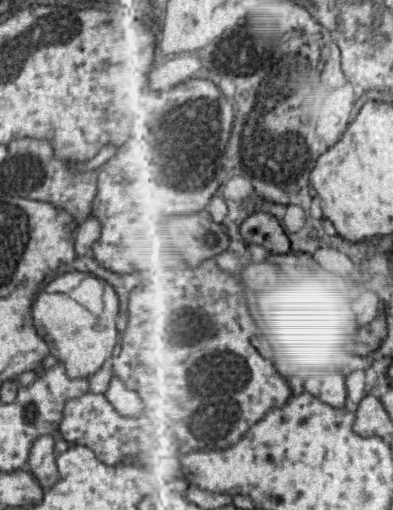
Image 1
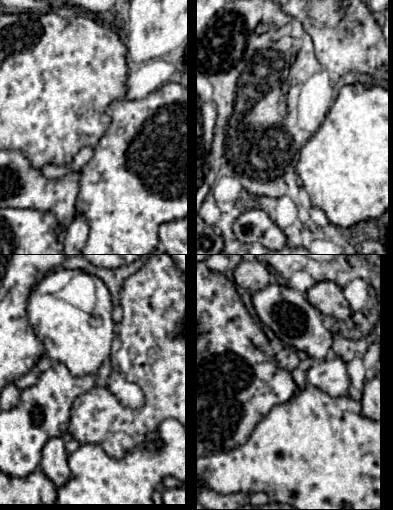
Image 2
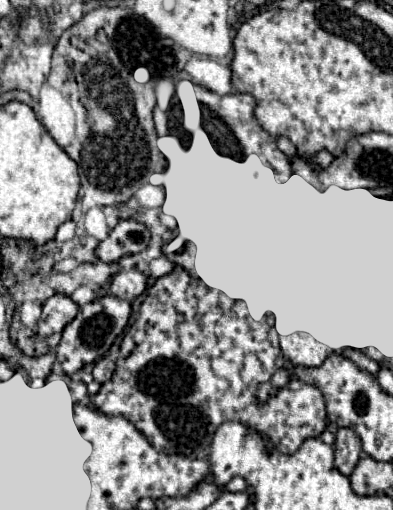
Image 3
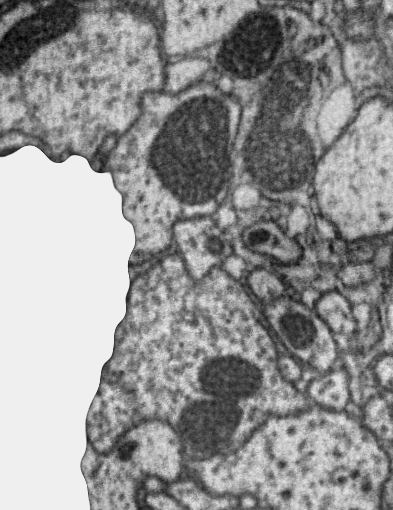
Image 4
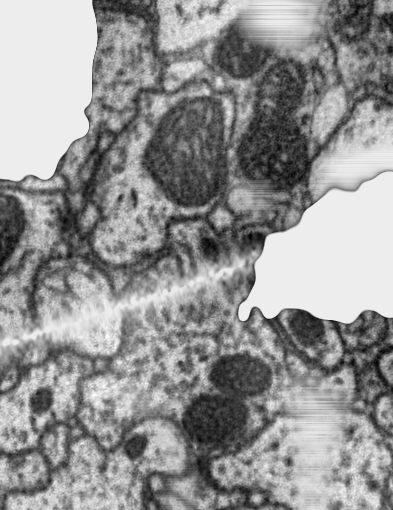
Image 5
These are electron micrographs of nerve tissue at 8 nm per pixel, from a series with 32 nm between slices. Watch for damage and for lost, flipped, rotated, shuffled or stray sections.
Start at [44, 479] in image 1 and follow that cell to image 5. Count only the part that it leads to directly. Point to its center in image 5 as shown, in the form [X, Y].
[54, 444]

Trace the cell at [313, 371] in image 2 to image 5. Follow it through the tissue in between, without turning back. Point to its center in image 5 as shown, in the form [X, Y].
[340, 388]

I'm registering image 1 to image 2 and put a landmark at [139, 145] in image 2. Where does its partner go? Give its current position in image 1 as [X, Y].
[159, 135]

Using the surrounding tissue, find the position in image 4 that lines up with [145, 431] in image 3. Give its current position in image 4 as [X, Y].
[247, 431]

